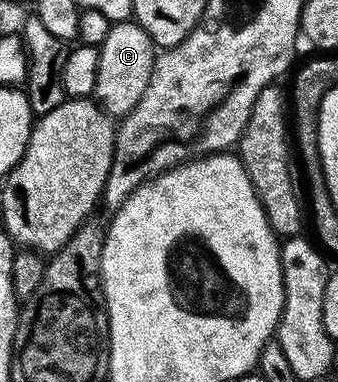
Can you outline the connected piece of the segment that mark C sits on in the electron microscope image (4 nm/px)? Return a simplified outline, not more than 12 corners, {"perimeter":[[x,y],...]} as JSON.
{"perimeter":[[136,21],[99,45],[93,94],[110,116],[139,104],[155,47]]}

